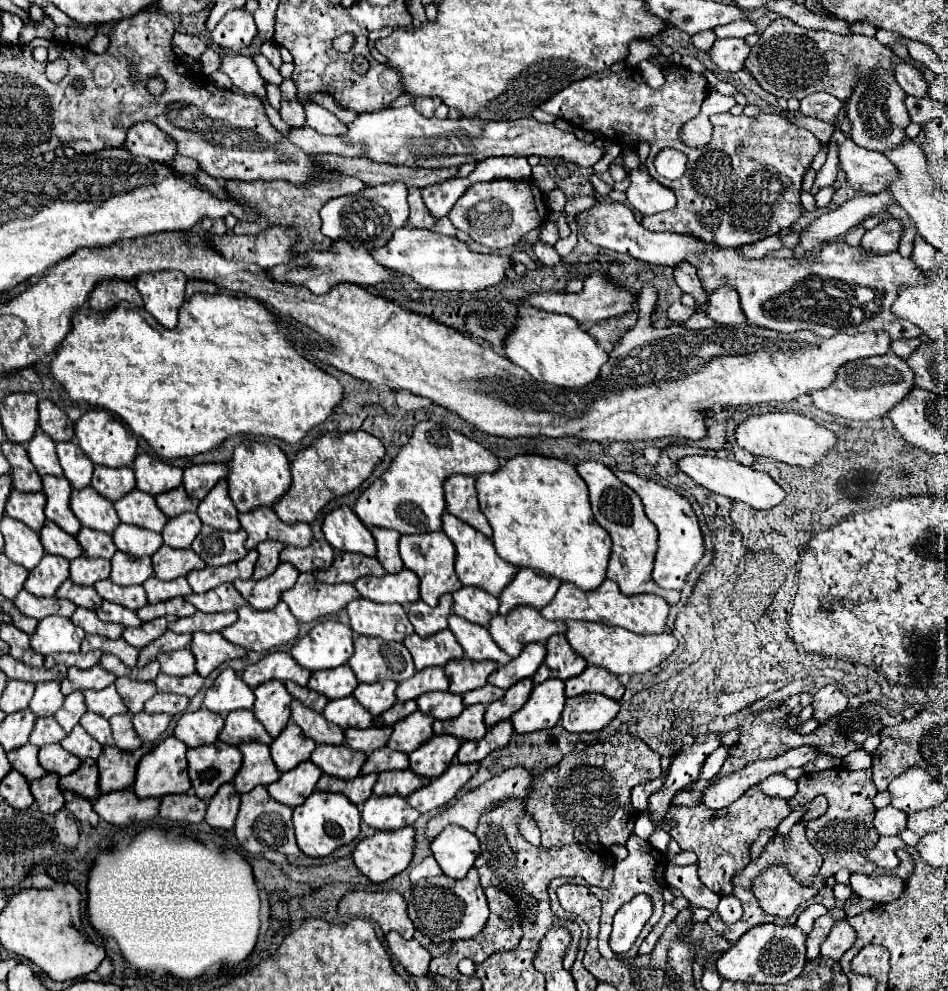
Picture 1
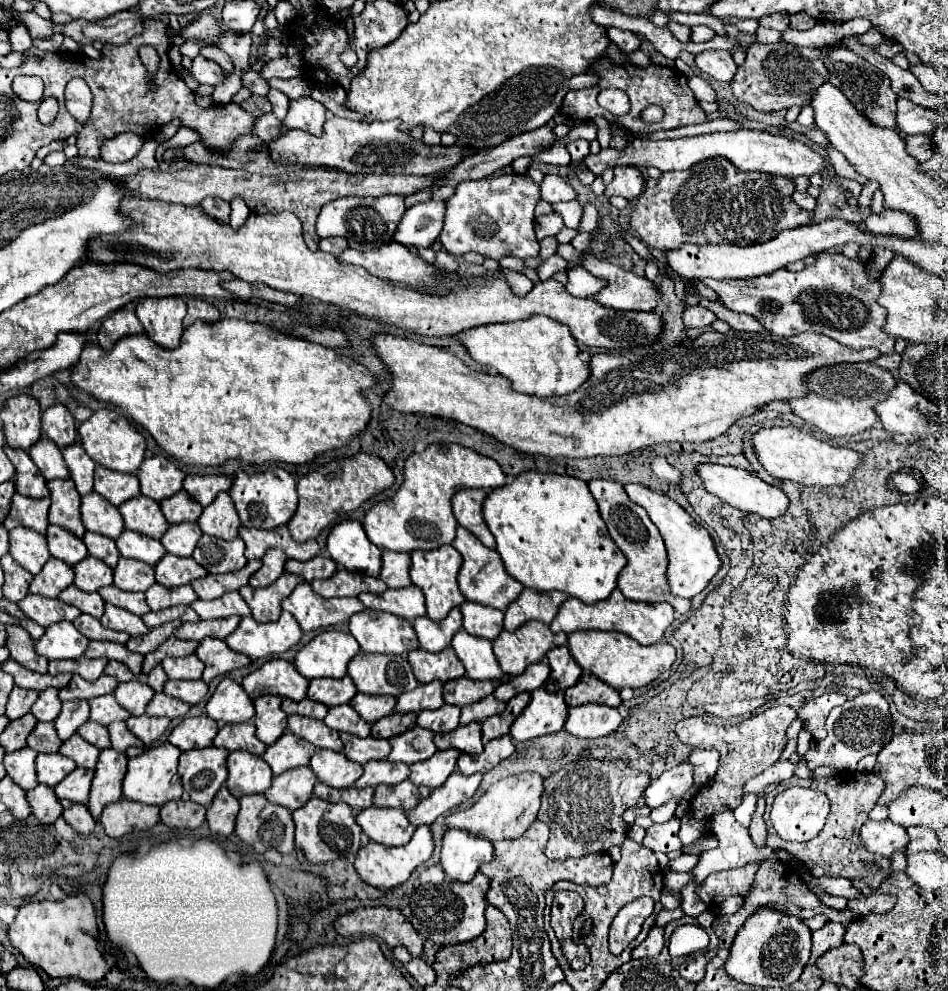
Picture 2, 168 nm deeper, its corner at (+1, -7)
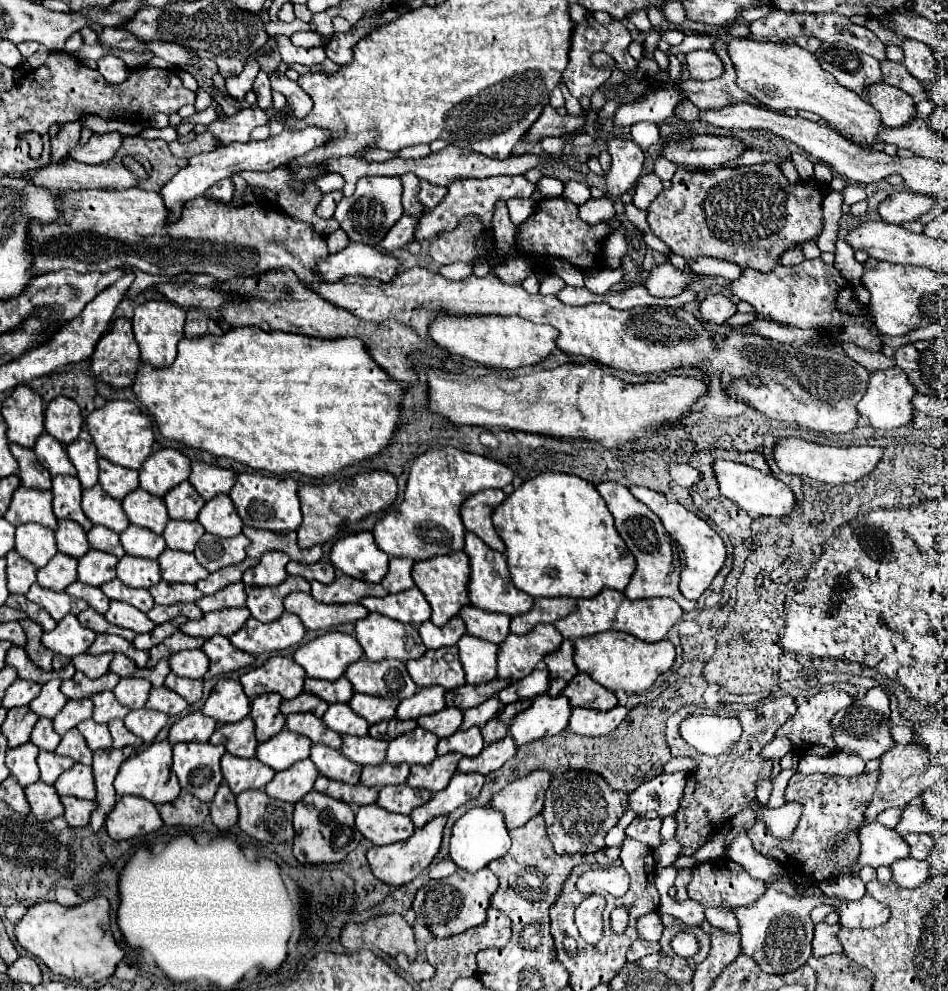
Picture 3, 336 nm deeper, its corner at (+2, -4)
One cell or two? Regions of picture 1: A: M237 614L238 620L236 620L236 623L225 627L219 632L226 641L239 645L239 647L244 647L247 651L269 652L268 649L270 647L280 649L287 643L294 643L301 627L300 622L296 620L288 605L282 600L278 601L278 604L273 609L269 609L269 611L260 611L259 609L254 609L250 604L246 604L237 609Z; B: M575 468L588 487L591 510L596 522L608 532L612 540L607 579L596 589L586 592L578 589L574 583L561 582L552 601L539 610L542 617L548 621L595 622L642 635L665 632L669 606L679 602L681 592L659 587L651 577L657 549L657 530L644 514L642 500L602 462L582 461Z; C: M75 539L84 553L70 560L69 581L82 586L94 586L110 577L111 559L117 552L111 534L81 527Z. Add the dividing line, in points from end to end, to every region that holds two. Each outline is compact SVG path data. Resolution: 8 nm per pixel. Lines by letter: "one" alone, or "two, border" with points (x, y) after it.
A: one
B: two, border (607, 578), (611, 578), (624, 594), (653, 593), (661, 596), (669, 605)
C: two, border (83, 554), (97, 557), (110, 560)

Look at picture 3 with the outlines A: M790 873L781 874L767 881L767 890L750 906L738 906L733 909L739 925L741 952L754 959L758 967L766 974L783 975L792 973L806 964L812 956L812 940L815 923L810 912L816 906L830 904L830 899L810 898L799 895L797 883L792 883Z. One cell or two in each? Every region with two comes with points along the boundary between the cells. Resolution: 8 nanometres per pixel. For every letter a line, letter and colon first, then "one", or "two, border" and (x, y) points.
A: one

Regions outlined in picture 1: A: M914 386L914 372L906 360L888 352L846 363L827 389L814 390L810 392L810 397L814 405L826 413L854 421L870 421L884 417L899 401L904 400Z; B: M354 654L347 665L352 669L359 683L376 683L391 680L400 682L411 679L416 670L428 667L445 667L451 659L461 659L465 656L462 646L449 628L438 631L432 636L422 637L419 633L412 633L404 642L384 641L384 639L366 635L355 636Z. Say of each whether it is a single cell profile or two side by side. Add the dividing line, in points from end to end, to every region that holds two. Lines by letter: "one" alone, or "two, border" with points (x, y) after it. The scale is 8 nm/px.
A: one
B: two, border (404, 642), (403, 644), (411, 656), (413, 665), (417, 669)

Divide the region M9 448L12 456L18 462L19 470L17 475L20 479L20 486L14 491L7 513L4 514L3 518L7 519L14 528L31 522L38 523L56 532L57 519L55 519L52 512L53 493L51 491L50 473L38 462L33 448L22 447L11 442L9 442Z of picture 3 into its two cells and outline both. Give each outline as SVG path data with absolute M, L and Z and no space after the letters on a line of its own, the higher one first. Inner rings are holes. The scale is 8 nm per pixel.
M9 442L10 452L18 462L18 477L22 487L39 490L51 490L52 481L48 470L42 467L33 448L22 447Z
M20 484L13 493L12 500L4 519L17 528L26 523L38 523L56 532L57 519L52 512L53 493L22 487Z

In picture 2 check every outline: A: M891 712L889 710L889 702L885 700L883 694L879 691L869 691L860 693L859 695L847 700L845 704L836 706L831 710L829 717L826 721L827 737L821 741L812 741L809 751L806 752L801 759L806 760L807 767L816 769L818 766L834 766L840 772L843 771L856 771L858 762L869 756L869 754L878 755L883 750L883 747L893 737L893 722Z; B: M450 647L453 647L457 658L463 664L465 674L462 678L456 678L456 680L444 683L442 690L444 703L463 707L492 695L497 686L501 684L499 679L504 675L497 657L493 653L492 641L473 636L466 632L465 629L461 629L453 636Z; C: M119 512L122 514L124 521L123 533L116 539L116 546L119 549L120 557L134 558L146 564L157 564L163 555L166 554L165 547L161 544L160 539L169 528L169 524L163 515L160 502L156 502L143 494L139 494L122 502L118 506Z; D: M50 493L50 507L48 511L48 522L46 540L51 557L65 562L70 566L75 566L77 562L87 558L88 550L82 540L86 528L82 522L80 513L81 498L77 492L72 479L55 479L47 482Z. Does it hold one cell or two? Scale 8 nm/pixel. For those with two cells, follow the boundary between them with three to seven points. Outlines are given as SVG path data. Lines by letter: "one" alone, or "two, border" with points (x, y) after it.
A: one
B: two, border (463, 675), (471, 679), (498, 680)
C: two, border (126, 529), (132, 529), (135, 532), (159, 540)
D: two, border (50, 525), (60, 525), (81, 538)

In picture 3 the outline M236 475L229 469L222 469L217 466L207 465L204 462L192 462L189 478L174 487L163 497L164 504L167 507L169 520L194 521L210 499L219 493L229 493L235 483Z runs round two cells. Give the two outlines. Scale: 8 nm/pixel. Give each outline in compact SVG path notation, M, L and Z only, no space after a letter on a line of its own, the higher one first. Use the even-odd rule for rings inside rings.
M192 462L188 482L196 493L208 502L219 493L229 493L235 483L236 475L229 469L207 465L204 462Z
M188 480L168 491L163 500L167 507L169 520L197 520L202 507L207 503L196 493Z

